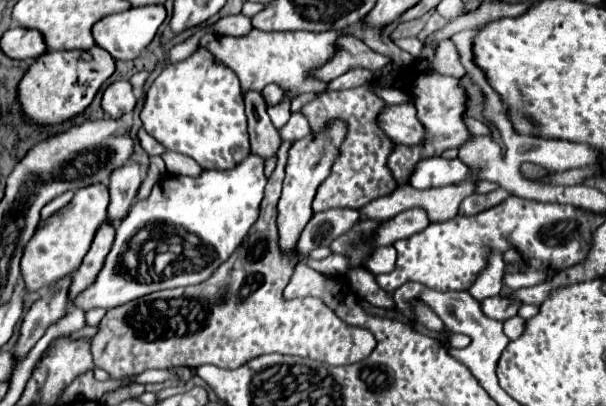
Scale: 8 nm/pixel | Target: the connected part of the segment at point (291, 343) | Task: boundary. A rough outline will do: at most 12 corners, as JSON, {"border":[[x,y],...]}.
{"border":[[277,151],[248,239],[194,287],[108,311],[112,379],[266,353],[362,361],[372,333],[284,299]]}

